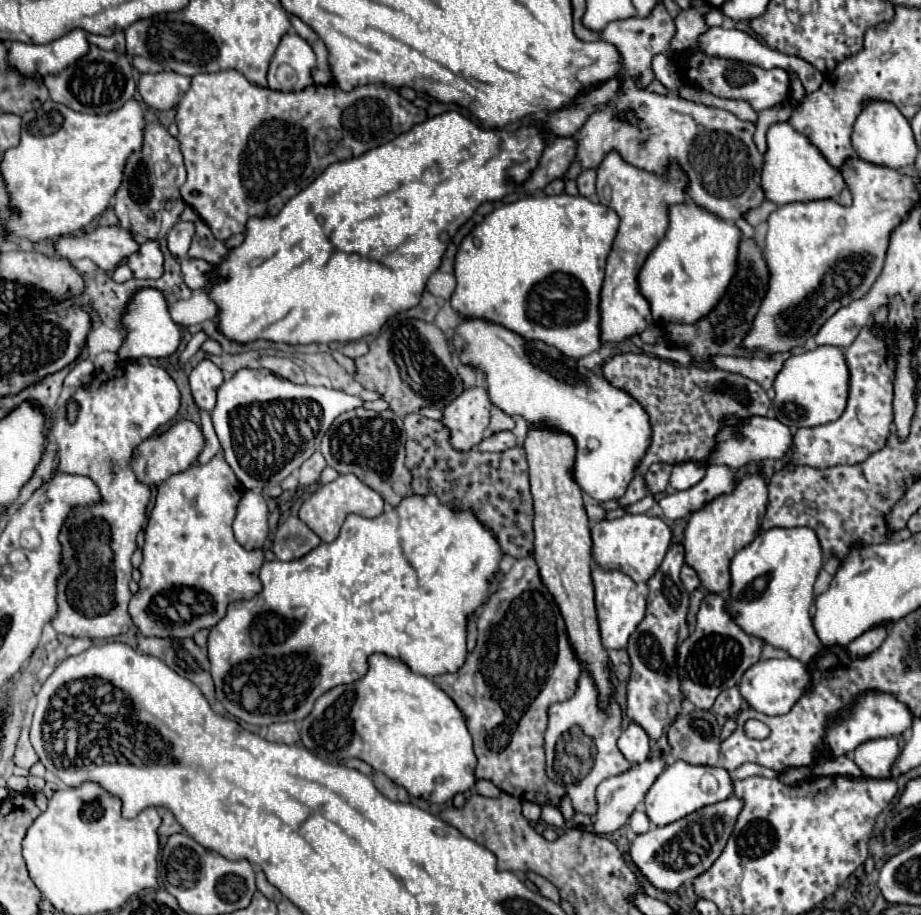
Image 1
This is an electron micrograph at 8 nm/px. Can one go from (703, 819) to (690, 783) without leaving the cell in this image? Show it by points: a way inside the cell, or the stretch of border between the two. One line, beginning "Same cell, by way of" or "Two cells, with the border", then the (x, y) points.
Two cells, with the border (664, 826), (672, 824), (676, 820), (681, 820), (684, 816), (697, 812), (700, 808), (727, 800), (732, 795)

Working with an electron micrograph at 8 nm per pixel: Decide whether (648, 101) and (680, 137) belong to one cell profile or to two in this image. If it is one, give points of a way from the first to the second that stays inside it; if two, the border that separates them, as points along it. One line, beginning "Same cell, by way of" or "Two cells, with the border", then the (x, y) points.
Same cell, by way of (660, 119)

